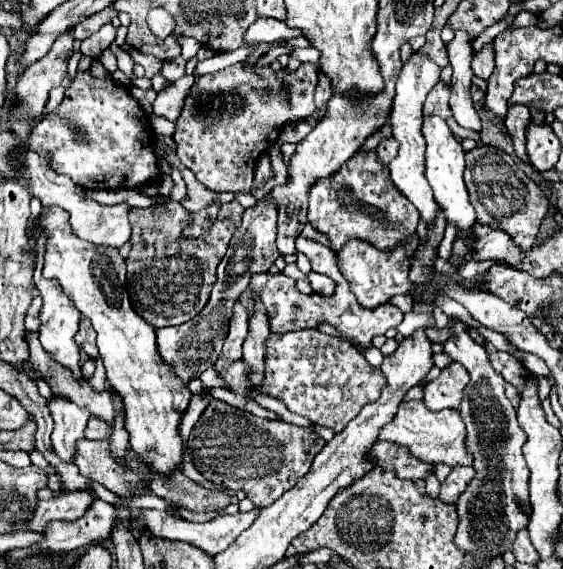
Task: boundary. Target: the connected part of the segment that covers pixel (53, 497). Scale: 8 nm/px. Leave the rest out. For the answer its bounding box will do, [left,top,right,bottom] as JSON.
[16,487,94,531]

